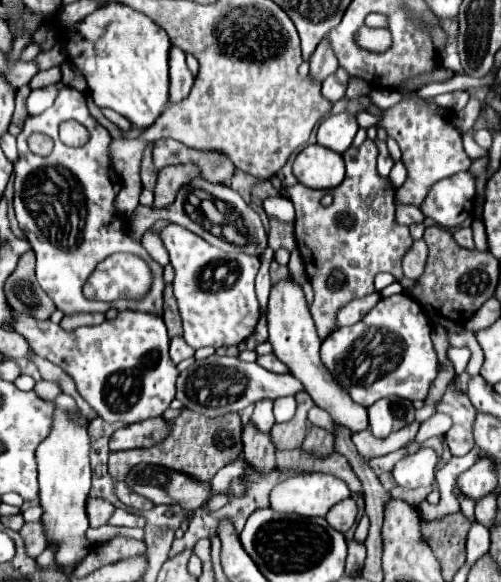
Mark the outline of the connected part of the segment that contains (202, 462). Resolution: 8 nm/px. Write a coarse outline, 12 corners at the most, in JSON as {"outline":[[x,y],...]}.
{"outline":[[183,410],[169,438],[111,452],[117,498],[135,510],[153,502],[125,474],[155,462],[199,482],[243,450],[239,414],[203,418]]}

